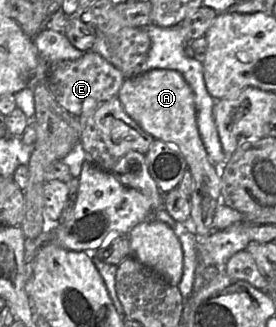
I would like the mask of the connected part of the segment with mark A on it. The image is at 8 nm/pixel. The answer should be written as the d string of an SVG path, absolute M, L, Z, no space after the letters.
M153 69L125 79L117 97L127 114L154 139L176 143L182 152L187 170L193 176L193 190L189 196L191 224L187 230L196 236L206 236L214 231L215 209L221 203L220 169L210 160L200 137L194 94L183 75L172 69Z

